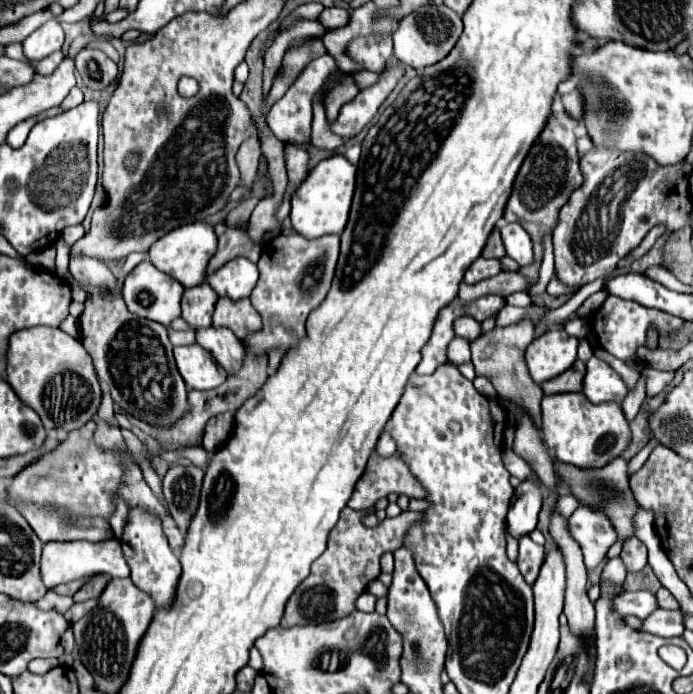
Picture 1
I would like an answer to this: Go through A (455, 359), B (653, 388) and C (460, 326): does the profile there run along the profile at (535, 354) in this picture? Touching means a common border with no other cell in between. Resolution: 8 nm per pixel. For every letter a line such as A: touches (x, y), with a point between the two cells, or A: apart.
A: apart
B: apart
C: apart

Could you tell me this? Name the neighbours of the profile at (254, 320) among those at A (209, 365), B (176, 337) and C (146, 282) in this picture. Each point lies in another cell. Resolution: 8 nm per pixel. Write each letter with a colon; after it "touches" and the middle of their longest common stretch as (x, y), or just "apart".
A: apart
B: apart
C: apart

